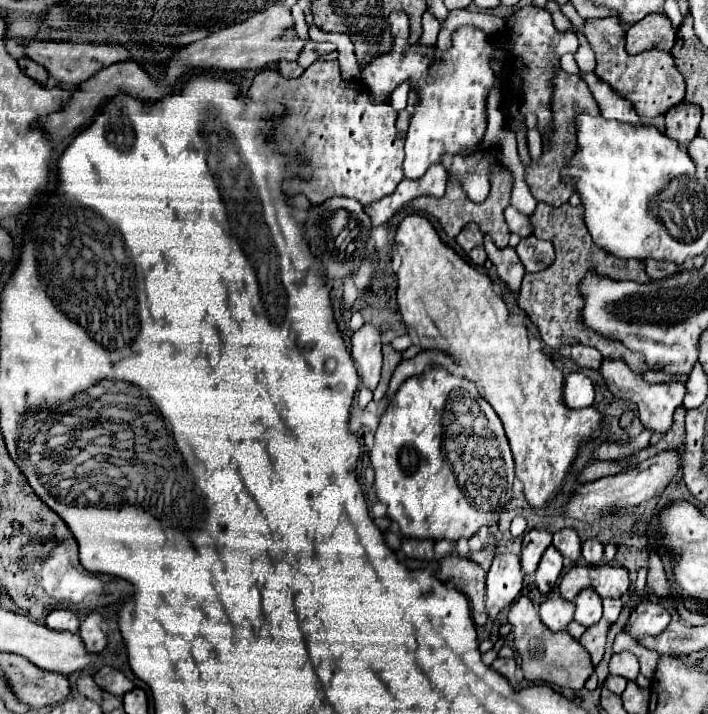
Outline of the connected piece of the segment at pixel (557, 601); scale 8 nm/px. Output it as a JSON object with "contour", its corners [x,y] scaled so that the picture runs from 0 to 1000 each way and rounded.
{"contour":[[[778,836],[761,850],[764,870],[781,884],[795,884],[809,870],[809,859],[812,847],[795,836]]]}

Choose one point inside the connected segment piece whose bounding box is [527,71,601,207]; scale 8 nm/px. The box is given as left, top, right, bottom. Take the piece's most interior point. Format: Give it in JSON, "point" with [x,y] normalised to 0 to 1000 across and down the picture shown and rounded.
{"point":[806,136]}

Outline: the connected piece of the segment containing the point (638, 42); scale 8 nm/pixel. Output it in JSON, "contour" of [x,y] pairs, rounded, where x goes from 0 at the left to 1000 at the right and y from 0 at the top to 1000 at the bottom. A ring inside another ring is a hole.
{"contour":[[[922,18],[900,29],[897,35],[891,35],[883,49],[883,57],[886,57],[883,66],[888,77],[900,77],[914,69],[934,69],[934,71],[948,74],[953,63],[953,46],[942,24]]]}

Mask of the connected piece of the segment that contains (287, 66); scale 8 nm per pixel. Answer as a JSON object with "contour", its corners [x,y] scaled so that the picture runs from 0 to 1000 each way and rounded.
{"contour":[[[394,85],[391,91],[391,99],[400,105],[400,108],[422,108],[425,105],[425,94],[414,85],[414,88],[405,88],[405,85]]]}

